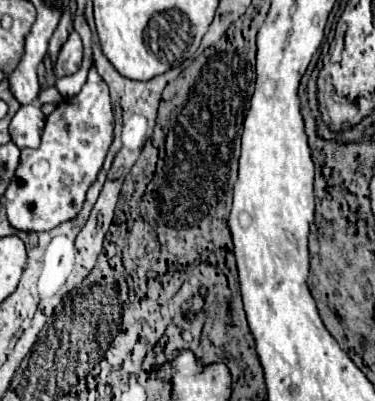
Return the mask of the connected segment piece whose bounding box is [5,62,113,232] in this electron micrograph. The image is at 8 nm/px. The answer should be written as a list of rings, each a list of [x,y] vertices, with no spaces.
[[[91,62],[89,76],[83,90],[77,96],[63,100],[55,108],[55,112],[47,116],[41,134],[41,146],[37,150],[29,150],[29,148],[21,150],[21,162],[5,190],[5,208],[7,208],[9,224],[21,232],[45,232],[59,226],[61,222],[75,218],[83,208],[87,188],[97,180],[97,174],[103,166],[111,142],[113,142],[113,110],[111,110],[109,88],[103,82],[103,78],[97,74],[95,64]]]

